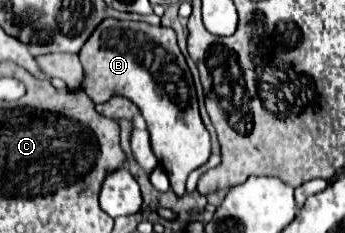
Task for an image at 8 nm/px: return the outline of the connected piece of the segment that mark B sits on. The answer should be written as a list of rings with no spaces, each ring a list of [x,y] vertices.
[[[107,18],[103,24],[97,26],[97,30],[85,42],[85,46],[79,52],[79,58],[81,58],[83,70],[85,70],[83,90],[95,104],[103,104],[113,96],[125,96],[141,110],[141,114],[147,122],[153,152],[155,152],[159,164],[163,164],[161,168],[169,176],[173,192],[177,196],[183,196],[187,176],[195,168],[203,166],[211,156],[211,138],[199,116],[199,104],[197,104],[197,94],[195,94],[195,86],[193,86],[193,76],[177,46],[177,34],[165,26],[151,26],[145,22],[131,22],[131,20],[121,22],[121,20]]]

